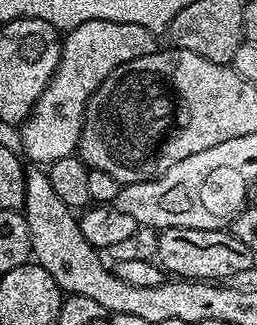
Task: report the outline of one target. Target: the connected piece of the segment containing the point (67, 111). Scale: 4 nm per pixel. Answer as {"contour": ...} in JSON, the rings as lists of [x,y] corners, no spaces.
{"contour":[[[92,21],[81,23],[80,26],[69,30],[62,42],[60,63],[56,67],[56,71],[52,75],[44,95],[40,95],[40,99],[34,104],[32,111],[20,126],[23,149],[21,149],[21,152],[27,158],[30,156],[34,160],[31,162],[37,163],[42,167],[50,166],[56,159],[75,156],[78,140],[80,139],[80,131],[84,123],[84,115],[86,114],[86,105],[90,102],[90,96],[97,91],[100,83],[104,83],[104,79],[108,79],[108,75],[112,75],[112,71],[116,71],[116,67],[120,67],[132,59],[140,59],[144,55],[155,52],[156,44],[154,45],[154,41],[156,41],[155,34],[136,23]]]}

